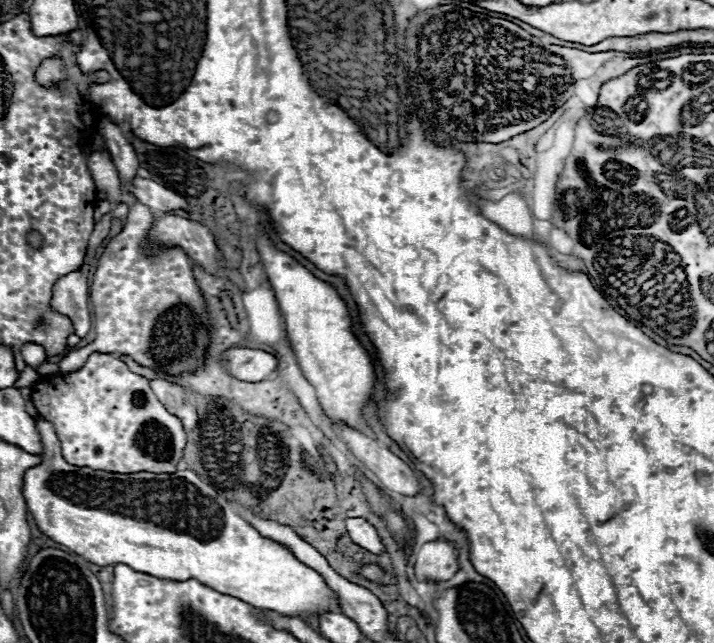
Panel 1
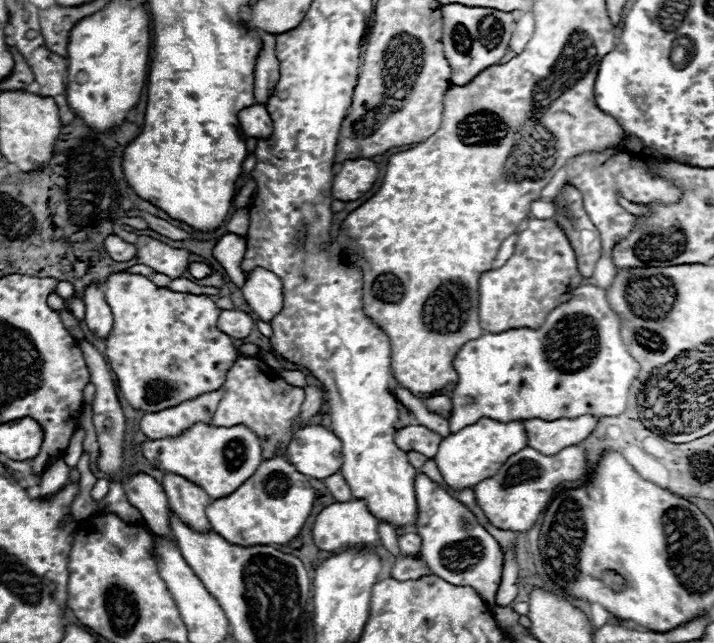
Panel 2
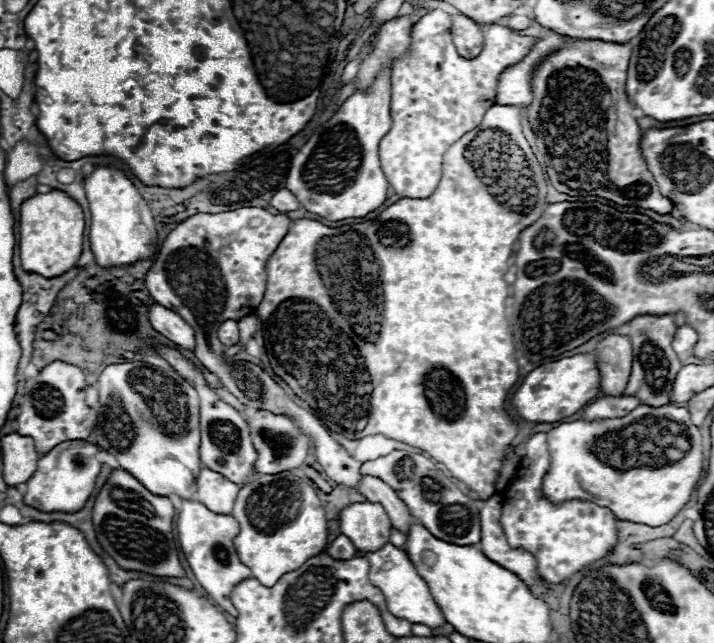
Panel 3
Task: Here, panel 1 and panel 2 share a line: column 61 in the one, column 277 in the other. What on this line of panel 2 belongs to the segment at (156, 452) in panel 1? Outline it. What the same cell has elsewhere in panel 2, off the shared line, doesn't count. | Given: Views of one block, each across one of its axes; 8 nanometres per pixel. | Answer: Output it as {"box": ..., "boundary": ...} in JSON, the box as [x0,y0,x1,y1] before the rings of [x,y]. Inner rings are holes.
{"box":[212,356,304,458],"boundary":[[[246,356],[236,358],[234,366],[226,374],[224,388],[226,388],[226,396],[220,400],[212,422],[218,426],[246,424],[248,428],[252,428],[262,440],[264,458],[274,456],[276,444],[282,444],[282,450],[286,454],[286,444],[294,434],[292,420],[300,412],[300,406],[304,402],[304,390],[284,382],[284,378],[280,378],[278,372],[272,370],[266,362]]]}

